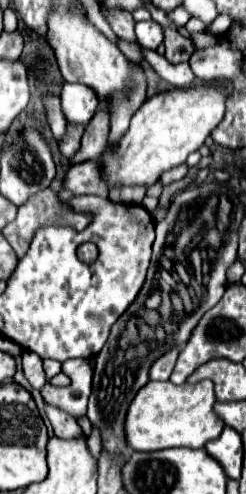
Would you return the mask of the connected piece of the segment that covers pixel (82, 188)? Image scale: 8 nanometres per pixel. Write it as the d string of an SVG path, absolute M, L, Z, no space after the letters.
M96 162L72 164L72 168L66 174L64 188L74 192L76 196L82 196L82 194L106 196L108 192L108 186L100 182L100 166L96 166Z

